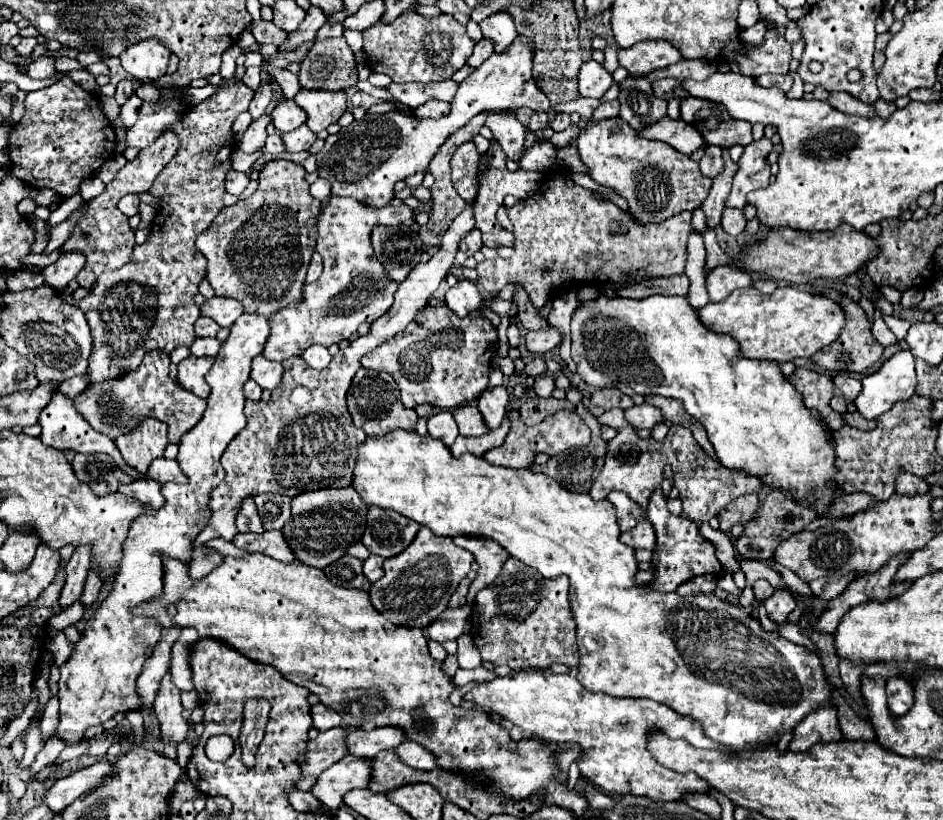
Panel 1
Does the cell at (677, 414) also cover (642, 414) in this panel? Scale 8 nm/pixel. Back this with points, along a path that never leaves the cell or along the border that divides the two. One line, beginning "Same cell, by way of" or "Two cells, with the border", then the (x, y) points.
Two cells, with the border (645, 402), (648, 405), (653, 405), (654, 407), (660, 408), (661, 412), (663, 413), (665, 422)

